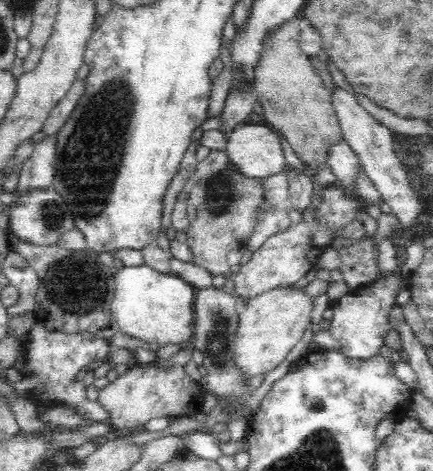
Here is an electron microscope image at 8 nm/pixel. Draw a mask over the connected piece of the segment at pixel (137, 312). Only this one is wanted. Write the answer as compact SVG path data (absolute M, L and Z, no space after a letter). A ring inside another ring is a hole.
M140 265L126 268L119 266L115 273L114 298L110 304L110 313L116 320L119 333L152 349L174 345L181 349L193 336L193 286L173 274L166 275Z

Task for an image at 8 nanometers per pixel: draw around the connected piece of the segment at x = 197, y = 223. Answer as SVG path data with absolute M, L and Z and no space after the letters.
M225 149L211 150L205 159L196 164L188 181L187 198L196 209L196 216L186 234L186 243L194 255L196 266L206 268L213 277L230 277L231 266L226 260L228 252L246 247L261 210L267 207L263 182L263 178L244 176L237 170Z

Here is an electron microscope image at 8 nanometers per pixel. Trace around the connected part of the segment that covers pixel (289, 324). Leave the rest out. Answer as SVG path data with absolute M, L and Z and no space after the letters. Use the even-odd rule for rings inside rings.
M290 286L262 293L245 303L245 310L239 315L233 350L237 371L245 380L265 376L286 360L311 321L312 302L304 290Z

